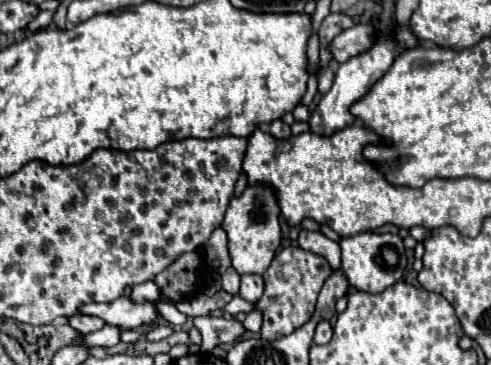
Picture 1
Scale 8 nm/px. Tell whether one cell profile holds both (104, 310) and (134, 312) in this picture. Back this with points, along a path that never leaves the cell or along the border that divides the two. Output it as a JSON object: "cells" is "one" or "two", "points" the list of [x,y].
{"cells":"one","points":[[119,314]]}

